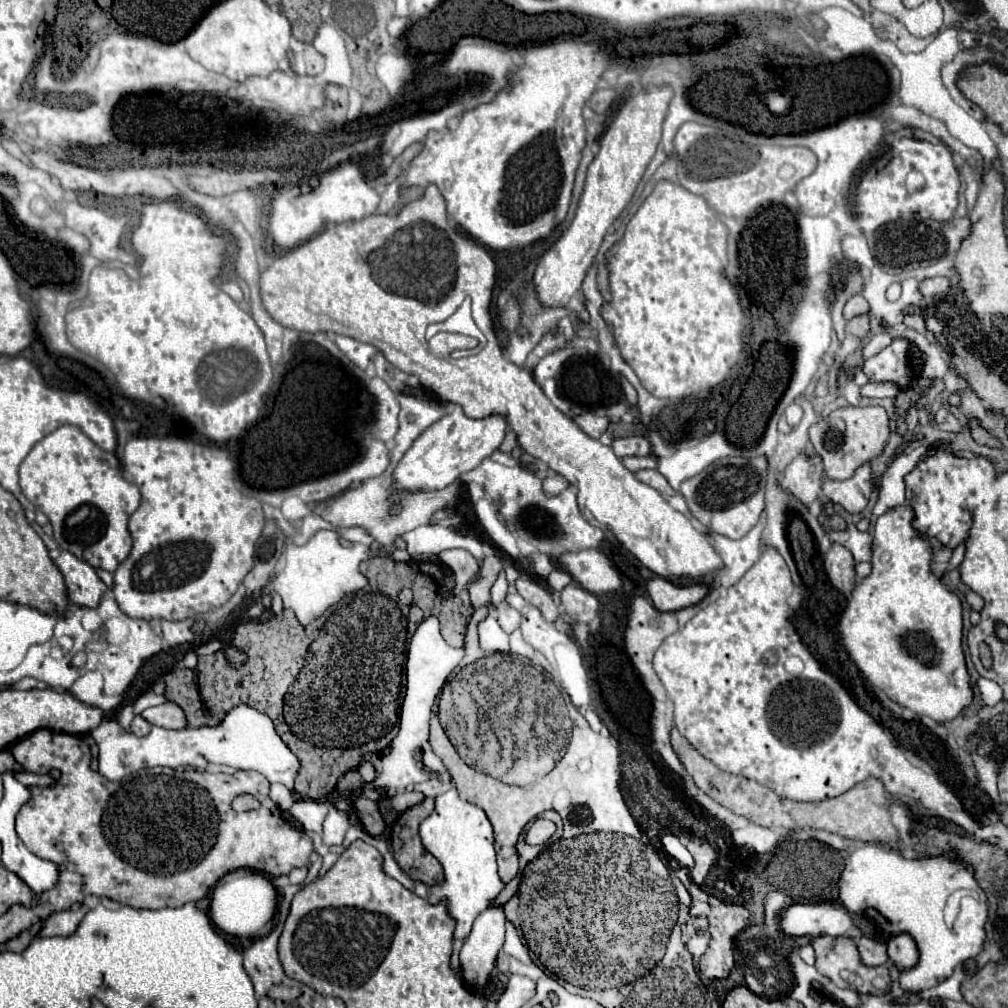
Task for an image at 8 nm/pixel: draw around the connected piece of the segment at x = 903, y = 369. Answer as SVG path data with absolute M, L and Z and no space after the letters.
M894 339L892 345L888 345L878 355L870 357L868 363L864 363L864 373L870 381L892 381L900 389L906 389L910 385L910 371L906 365L906 351L908 341L906 339Z

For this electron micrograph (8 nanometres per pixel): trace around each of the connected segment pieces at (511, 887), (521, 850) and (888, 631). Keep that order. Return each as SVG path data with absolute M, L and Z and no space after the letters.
M520 871L520 873L518 873L518 875L514 877L514 879L510 881L510 883L508 883L508 885L505 885L504 891L502 891L502 895L500 895L498 899L496 899L496 901L498 901L500 905L504 905L504 903L506 903L506 901L510 899L510 897L512 897L515 893L518 892L518 887L519 887L521 878L522 878L522 871Z
M526 829L522 831L522 835L520 835L520 839L518 839L518 845L516 845L516 849L518 849L518 857L520 861L520 868L523 870L542 849L544 849L544 845L538 845L538 847L532 847L532 845L526 845L526 841L524 841L524 837L526 837Z
M910 505L894 507L876 519L872 533L872 571L854 585L848 605L838 617L836 637L872 687L882 689L894 703L944 723L958 717L972 703L970 675L962 651L962 603L932 573L932 545L912 527L912 521L914 509Z

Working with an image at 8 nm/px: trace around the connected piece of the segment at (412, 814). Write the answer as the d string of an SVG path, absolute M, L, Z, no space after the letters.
M424 799L416 807L404 811L392 827L392 851L398 865L414 879L432 885L436 875L442 873L438 859L428 853L420 841L418 825L434 811L434 799Z

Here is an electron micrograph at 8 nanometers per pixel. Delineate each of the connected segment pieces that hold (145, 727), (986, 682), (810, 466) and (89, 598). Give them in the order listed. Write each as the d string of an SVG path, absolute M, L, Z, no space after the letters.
M136 715L136 717L134 717L134 721L132 721L132 727L130 727L130 731L132 731L134 735L138 735L138 737L148 735L148 733L150 733L150 729L152 729L152 725L150 725L142 715Z
M978 679L976 681L978 685L978 693L980 693L980 701L982 705L996 705L1000 699L1002 699L1002 689L998 683L990 681L990 679Z
M802 453L790 461L790 465L780 477L780 485L782 489L798 497L804 505L810 505L822 493L822 477L824 477L822 459L818 455L808 457Z
M62 551L54 563L66 579L70 601L84 607L98 607L102 595L106 593L106 585L96 575L96 569L68 551Z

